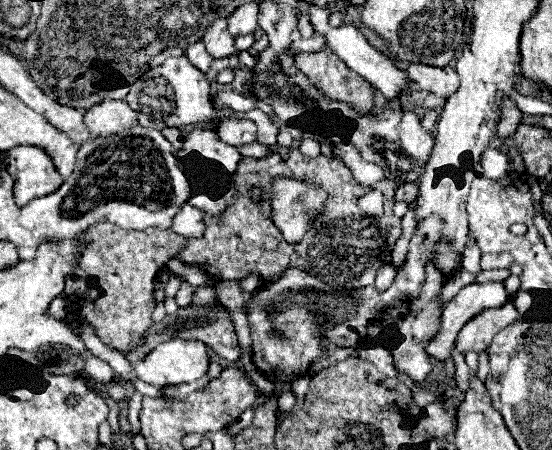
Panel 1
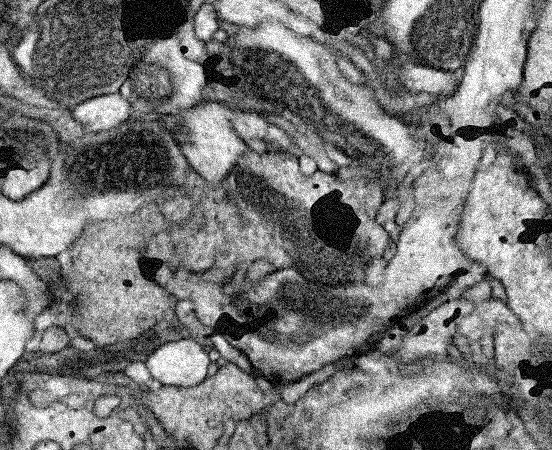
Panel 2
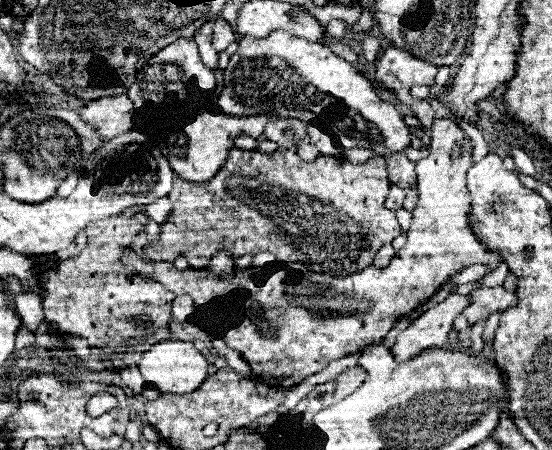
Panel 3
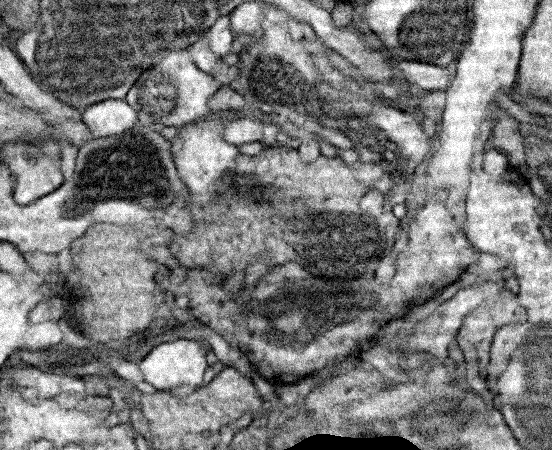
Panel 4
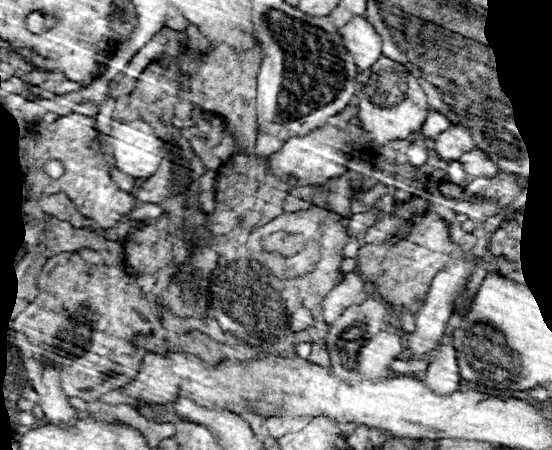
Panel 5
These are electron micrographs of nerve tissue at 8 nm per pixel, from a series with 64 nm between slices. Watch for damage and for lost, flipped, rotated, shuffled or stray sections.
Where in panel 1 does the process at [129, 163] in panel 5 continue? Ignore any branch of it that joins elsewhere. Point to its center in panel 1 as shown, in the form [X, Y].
[176, 362]

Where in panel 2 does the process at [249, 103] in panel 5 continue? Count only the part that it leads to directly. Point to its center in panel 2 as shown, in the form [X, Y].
[119, 305]

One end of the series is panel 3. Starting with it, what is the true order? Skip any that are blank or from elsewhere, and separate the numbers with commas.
3, 2, 4, 1, 5

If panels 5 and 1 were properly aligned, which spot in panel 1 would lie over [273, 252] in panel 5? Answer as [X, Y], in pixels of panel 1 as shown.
[305, 220]

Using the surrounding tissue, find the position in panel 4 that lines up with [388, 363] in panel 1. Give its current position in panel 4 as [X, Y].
[388, 363]

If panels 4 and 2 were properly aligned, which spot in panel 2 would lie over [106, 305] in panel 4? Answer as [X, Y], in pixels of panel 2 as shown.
[111, 309]

